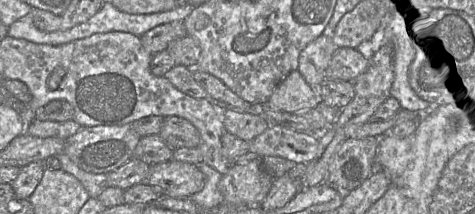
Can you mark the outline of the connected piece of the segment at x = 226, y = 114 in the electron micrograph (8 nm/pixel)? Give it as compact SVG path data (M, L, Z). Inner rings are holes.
M227 108L221 115L225 131L247 142L271 126L259 112L239 112Z

